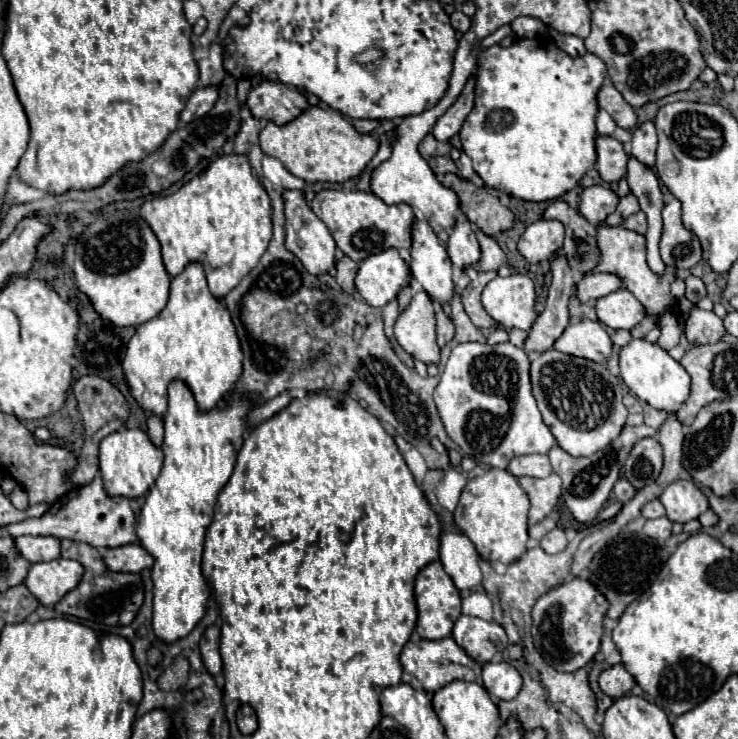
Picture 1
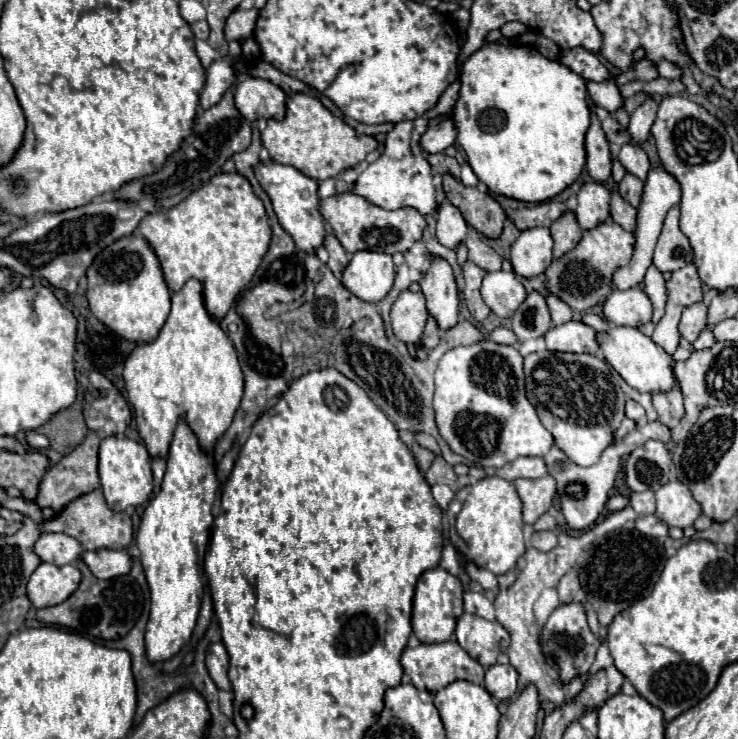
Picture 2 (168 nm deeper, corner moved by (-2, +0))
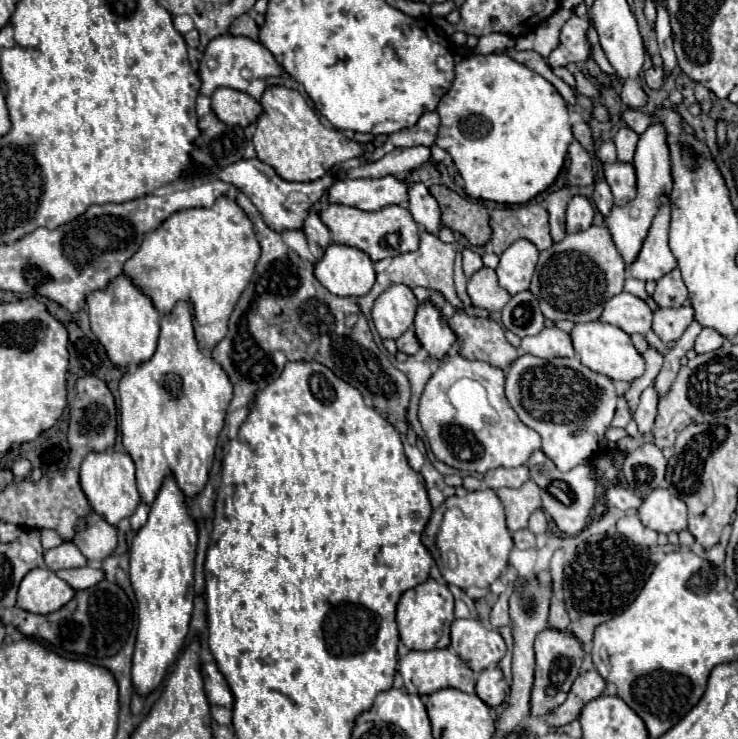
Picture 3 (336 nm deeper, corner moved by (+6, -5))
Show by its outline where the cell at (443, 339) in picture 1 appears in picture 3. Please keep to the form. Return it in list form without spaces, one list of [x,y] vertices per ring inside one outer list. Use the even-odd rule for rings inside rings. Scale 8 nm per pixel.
[[[414,327],[406,329],[406,331],[396,339],[396,347],[398,347],[398,351],[402,351],[402,353],[406,353],[406,355],[416,355],[416,353],[420,351],[420,343],[418,343],[418,339],[416,339],[416,335],[414,335]]]

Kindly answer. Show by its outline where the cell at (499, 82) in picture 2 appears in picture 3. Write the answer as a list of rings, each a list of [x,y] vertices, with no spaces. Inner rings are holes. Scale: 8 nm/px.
[[[504,53],[462,57],[458,59],[456,69],[458,75],[452,81],[450,91],[440,99],[440,105],[436,107],[436,113],[440,117],[436,145],[452,157],[464,181],[464,191],[468,197],[508,205],[528,203],[554,183],[564,165],[568,145],[574,139],[564,99],[552,83]]]

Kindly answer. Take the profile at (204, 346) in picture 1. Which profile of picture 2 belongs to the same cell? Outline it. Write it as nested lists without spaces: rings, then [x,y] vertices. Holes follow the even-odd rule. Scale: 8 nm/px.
[[[190,278],[182,290],[172,292],[172,310],[166,318],[166,324],[158,332],[158,336],[152,342],[138,344],[130,356],[124,362],[124,382],[128,400],[134,406],[138,432],[150,452],[150,456],[166,456],[172,434],[176,428],[176,420],[180,416],[186,418],[194,434],[198,436],[198,442],[202,450],[212,452],[216,440],[224,434],[224,430],[230,426],[234,412],[240,404],[242,390],[244,390],[244,376],[240,372],[236,348],[230,340],[230,336],[220,328],[220,324],[208,314],[204,306],[202,296],[202,284],[196,278]]]

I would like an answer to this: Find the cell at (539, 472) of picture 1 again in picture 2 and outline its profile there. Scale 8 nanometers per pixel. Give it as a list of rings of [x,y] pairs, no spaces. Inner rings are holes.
[[[516,458],[514,462],[504,466],[504,478],[516,480],[516,478],[542,478],[546,476],[546,464],[542,458]]]

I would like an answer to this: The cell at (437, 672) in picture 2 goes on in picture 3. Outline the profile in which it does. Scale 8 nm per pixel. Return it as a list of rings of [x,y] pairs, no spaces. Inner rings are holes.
[[[432,649],[432,651],[409,651],[408,655],[400,657],[398,660],[398,673],[404,681],[404,687],[410,694],[416,690],[419,696],[428,696],[438,689],[454,687],[464,693],[474,693],[476,677],[474,671],[468,669],[460,657],[456,657],[448,649]]]

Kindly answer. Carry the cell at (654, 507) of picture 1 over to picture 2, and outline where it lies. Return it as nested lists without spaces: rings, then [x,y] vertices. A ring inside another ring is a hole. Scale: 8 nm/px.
[[[640,492],[630,496],[630,506],[642,516],[642,514],[654,514],[656,512],[656,498],[654,492]]]

